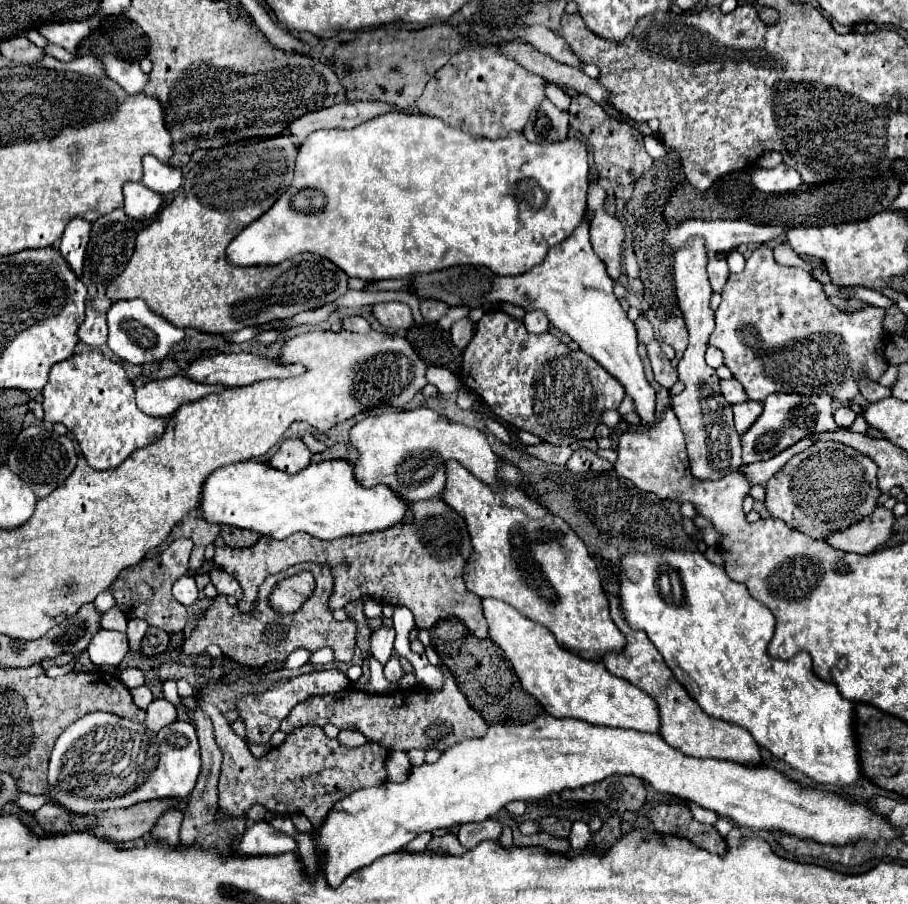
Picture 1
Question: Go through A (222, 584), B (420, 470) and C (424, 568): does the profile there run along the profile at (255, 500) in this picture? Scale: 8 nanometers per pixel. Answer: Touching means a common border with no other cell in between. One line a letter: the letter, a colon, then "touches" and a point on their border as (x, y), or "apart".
A: apart
B: touches (376, 485)
C: touches (339, 536)

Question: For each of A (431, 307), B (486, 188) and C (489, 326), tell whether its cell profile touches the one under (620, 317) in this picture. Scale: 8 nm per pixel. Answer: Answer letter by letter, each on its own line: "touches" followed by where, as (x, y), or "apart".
A: touches (435, 299)
B: touches (494, 272)
C: touches (605, 370)

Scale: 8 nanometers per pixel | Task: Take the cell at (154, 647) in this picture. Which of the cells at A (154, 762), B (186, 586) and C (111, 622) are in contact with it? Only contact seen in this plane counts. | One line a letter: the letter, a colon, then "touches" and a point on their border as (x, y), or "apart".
A: apart
B: apart
C: apart

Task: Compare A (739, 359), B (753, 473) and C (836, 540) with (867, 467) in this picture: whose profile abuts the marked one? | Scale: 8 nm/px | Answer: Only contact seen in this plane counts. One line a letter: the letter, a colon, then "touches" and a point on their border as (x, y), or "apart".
A: apart
B: touches (788, 461)
C: touches (848, 525)

